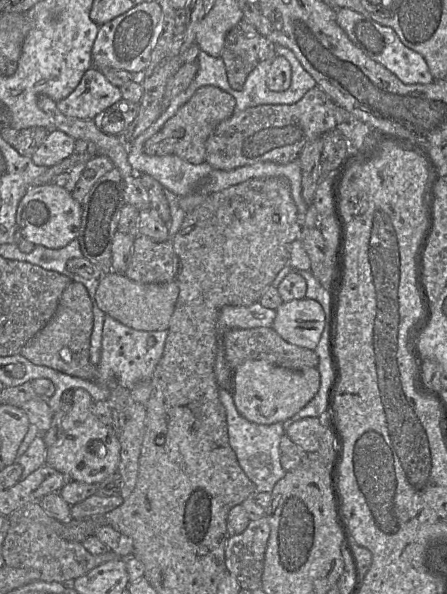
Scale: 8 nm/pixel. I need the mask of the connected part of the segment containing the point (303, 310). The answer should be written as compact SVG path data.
M306 297L283 302L276 309L273 328L285 341L314 350L325 326L321 304Z

